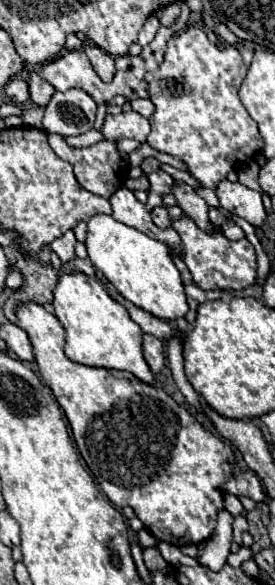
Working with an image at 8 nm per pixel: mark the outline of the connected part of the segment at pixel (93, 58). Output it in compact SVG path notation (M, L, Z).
M90 43L84 47L84 53L88 55L88 59L90 59L94 71L100 75L100 79L102 79L104 83L110 83L110 81L114 79L114 75L116 75L114 59L112 59L106 51L102 51L100 47L90 45Z

